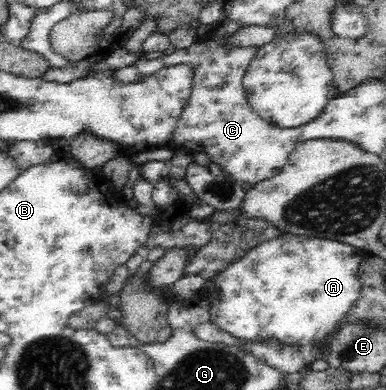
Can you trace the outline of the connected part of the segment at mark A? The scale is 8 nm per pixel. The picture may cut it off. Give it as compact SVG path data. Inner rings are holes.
M290 233L262 242L216 276L218 296L210 297L210 322L241 340L276 338L285 343L318 348L326 335L338 330L340 322L358 300L361 293L358 270L360 262L368 256L369 251L343 242L302 238Z

